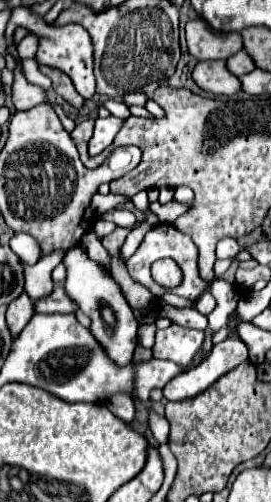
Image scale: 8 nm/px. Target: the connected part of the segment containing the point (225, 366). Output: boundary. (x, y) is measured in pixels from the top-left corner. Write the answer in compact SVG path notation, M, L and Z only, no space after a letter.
M229 335L227 341L213 347L211 355L197 367L179 373L163 387L167 401L185 401L203 393L217 377L225 375L229 369L235 369L239 363L247 361L249 353L245 343L237 335Z

